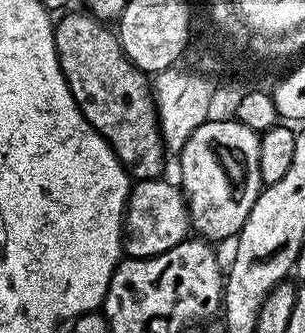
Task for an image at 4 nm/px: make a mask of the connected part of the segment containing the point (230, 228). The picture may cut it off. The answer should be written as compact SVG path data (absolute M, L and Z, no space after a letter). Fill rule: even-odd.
M237 120L214 121L200 124L200 128L188 136L180 152L180 189L186 200L191 227L203 239L219 244L242 231L244 220L248 220L248 212L252 212L252 204L256 204L264 183L260 176L259 135L255 130Z

